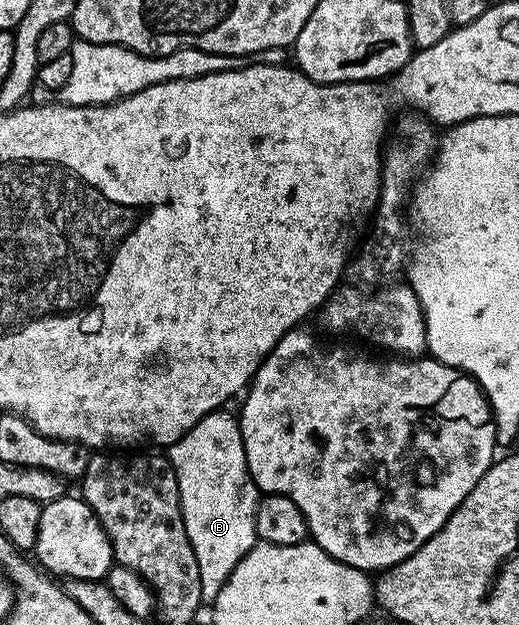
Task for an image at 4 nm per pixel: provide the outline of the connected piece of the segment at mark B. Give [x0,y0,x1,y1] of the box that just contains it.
[166,408,262,602]

